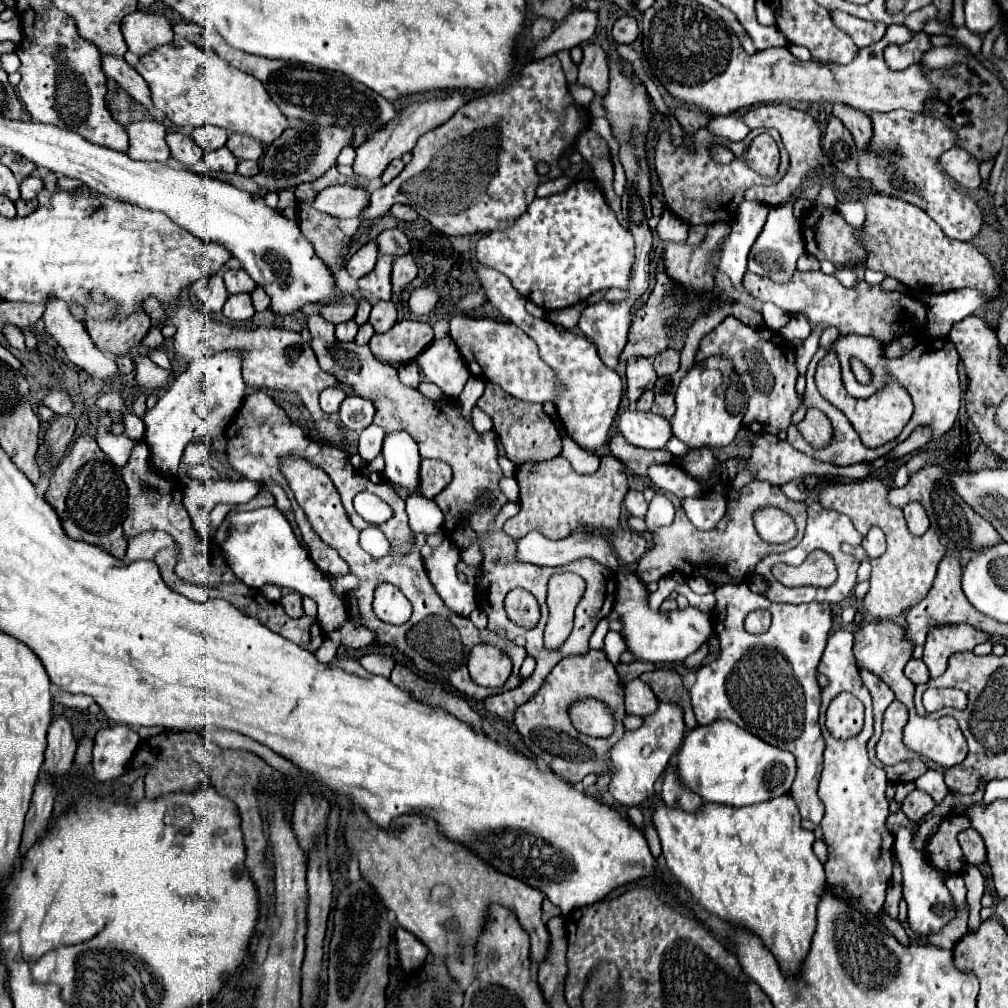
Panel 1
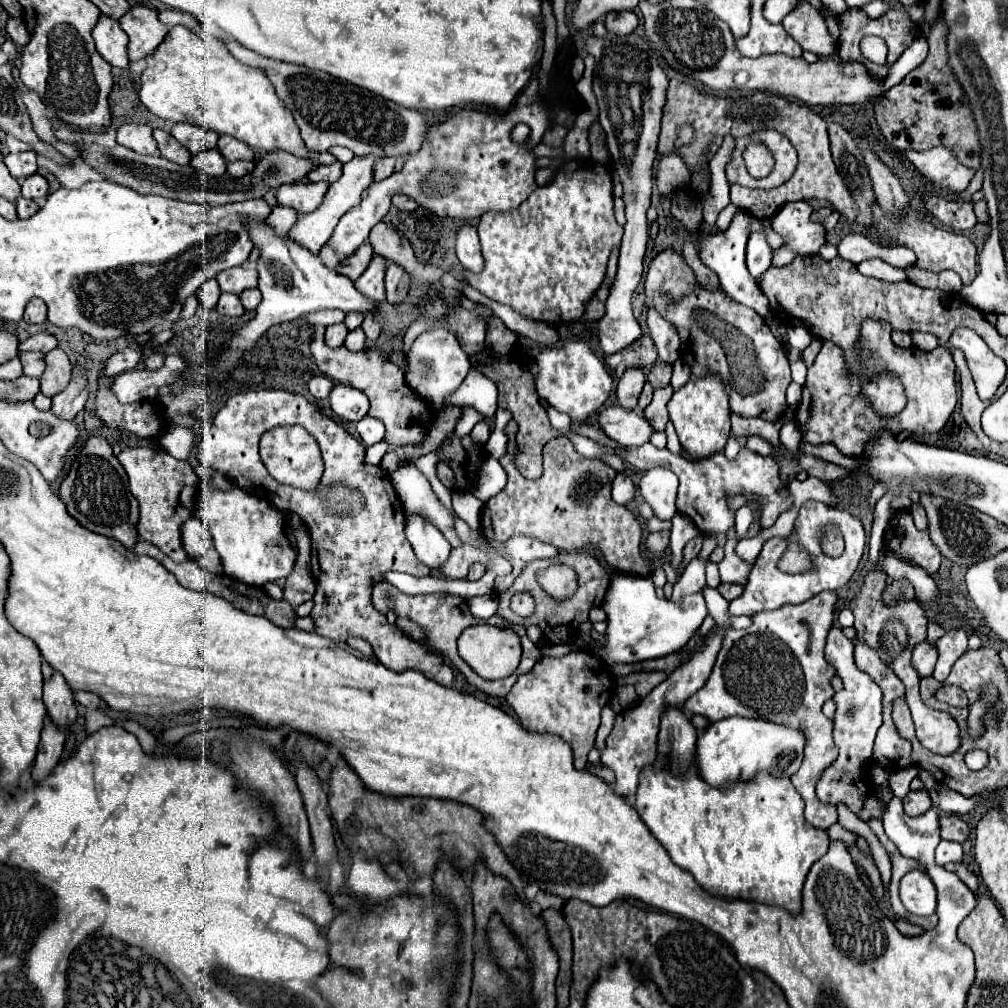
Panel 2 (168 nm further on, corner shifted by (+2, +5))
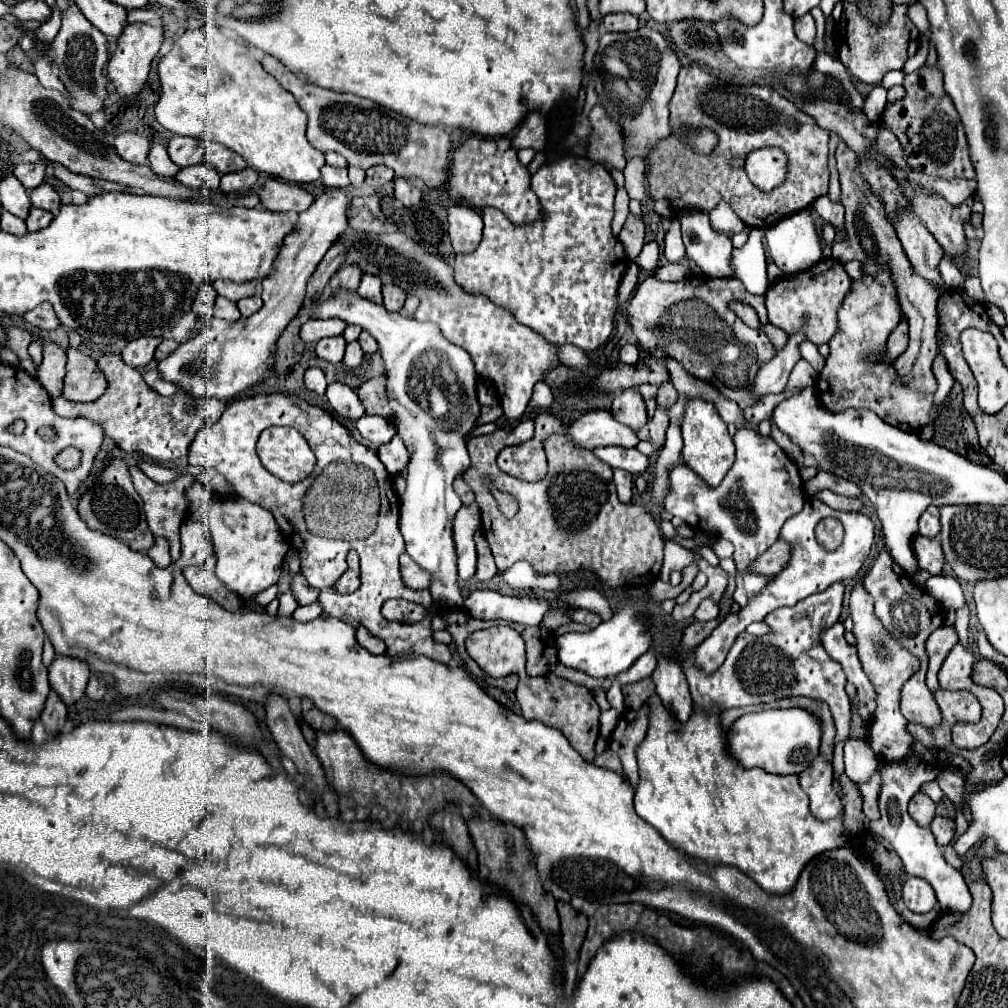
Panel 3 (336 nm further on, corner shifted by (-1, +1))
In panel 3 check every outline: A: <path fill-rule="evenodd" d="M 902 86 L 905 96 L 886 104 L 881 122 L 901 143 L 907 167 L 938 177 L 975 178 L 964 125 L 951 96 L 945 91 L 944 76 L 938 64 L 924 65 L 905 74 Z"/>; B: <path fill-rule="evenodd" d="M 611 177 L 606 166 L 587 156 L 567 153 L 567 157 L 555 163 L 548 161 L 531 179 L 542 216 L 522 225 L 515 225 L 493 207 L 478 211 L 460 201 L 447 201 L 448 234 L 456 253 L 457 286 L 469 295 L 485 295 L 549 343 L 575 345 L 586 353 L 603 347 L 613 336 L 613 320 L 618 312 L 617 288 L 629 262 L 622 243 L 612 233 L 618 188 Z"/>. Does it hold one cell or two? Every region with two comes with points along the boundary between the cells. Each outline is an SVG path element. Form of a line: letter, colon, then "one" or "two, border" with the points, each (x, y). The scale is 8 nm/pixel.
A: one
B: two, border (480, 211), (479, 214), (483, 223), (480, 241), (471, 252), (456, 254)

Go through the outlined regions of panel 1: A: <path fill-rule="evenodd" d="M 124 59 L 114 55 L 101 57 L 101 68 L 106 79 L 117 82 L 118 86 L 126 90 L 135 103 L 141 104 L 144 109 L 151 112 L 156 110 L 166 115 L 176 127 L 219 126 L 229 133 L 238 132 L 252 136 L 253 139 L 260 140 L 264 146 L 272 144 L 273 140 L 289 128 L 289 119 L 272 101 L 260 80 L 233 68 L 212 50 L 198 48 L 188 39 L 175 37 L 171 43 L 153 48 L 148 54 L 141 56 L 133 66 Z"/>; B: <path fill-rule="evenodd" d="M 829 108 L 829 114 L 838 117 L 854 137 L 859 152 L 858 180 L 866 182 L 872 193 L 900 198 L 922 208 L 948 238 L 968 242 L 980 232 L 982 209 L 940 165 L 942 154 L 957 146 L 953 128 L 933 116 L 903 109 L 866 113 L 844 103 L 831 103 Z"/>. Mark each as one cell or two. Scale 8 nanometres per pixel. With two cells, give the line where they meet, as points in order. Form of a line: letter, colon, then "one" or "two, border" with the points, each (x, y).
A: two, border (134, 66), (135, 71), (147, 83), (152, 105), (155, 109)
B: two, border (869, 113), (868, 116), (872, 128), (871, 138), (863, 148), (858, 149)

